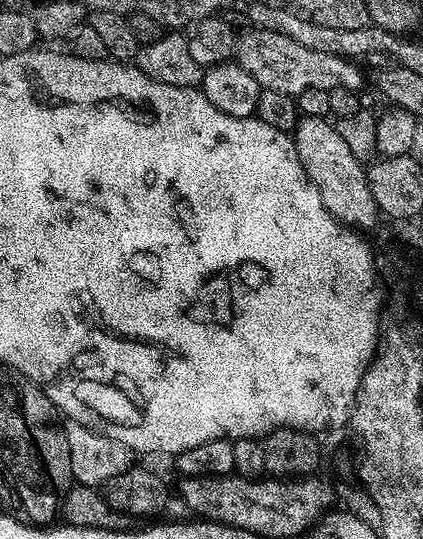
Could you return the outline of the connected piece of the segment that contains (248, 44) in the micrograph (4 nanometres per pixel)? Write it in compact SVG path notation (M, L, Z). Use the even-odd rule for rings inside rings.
M250 30L250 35L240 36L235 52L235 61L266 91L278 91L288 95L297 96L303 89L323 89L331 92L337 87L346 87L352 91L360 92L365 79L361 76L358 65L352 58L319 53L299 45L291 37L277 32Z

